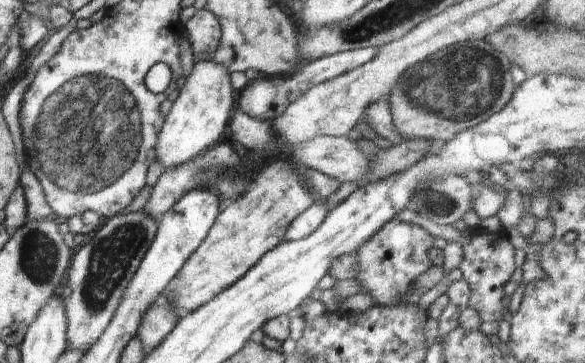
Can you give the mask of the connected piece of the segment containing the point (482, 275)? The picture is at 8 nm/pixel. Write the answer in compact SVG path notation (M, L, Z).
M408 207L397 212L398 220L410 225L418 225L426 229L433 236L443 236L447 242L457 242L463 250L463 259L460 263L460 270L463 279L468 283L471 290L469 298L469 306L474 308L481 316L481 325L478 330L482 331L486 336L496 334L498 331L498 323L504 318L510 318L508 310L502 308L502 298L504 296L504 286L512 278L515 270L514 255L515 248L508 242L504 232L500 234L480 234L476 236L471 234L464 238L460 231L453 228L452 225L441 225L426 218L415 214Z

